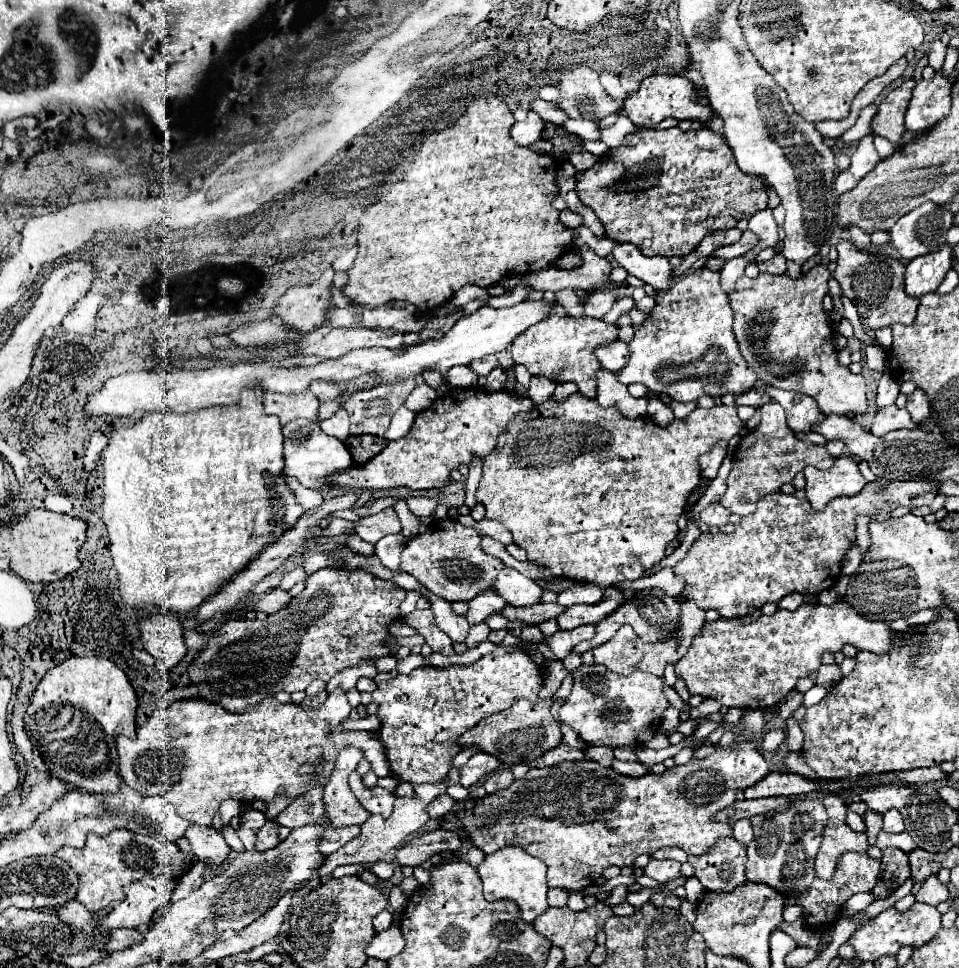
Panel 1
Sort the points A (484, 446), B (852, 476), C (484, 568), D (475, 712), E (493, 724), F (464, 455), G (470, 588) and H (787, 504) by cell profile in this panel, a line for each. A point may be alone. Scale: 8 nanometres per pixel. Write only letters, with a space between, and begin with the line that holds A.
A F
B
C G
D
E
H

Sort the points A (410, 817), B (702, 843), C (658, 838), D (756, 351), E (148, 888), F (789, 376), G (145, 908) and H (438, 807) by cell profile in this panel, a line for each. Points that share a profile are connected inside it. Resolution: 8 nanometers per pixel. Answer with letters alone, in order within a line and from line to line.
A
B C
D F
E G
H

